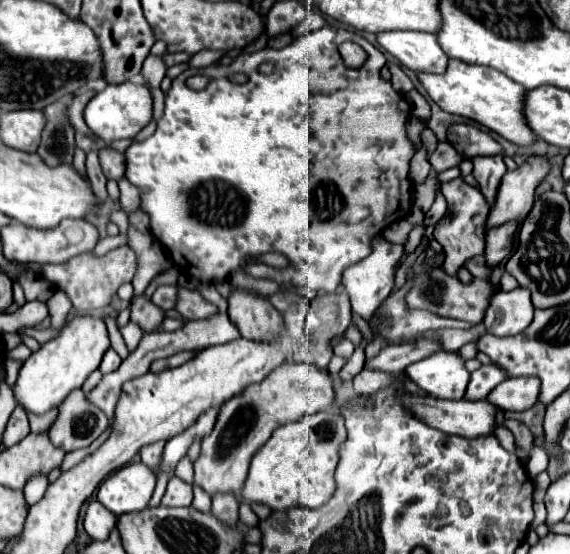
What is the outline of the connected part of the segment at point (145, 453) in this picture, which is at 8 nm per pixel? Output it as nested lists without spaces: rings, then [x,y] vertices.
[[[164,440],[156,442],[156,444],[150,444],[150,446],[144,446],[140,450],[140,458],[142,458],[142,464],[146,464],[148,468],[156,468],[160,464],[160,456],[162,456],[162,448],[164,448]]]

